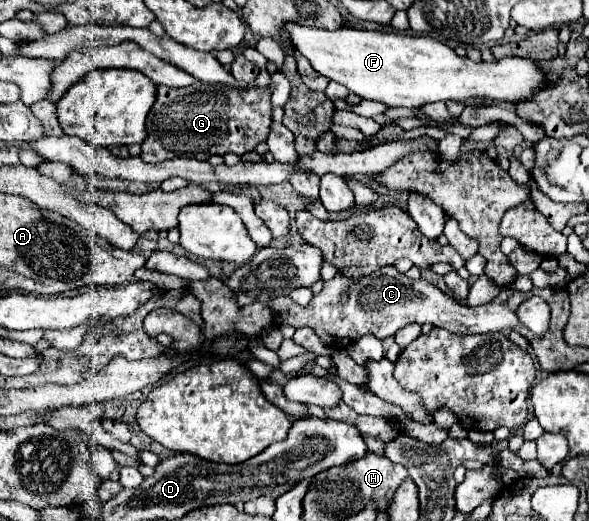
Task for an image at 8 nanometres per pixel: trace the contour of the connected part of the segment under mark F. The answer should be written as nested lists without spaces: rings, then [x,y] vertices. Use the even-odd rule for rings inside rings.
[[[294,22],[284,26],[294,50],[306,56],[312,68],[346,86],[350,92],[364,100],[384,102],[386,106],[418,108],[430,102],[466,100],[466,98],[492,98],[508,100],[512,104],[532,98],[546,88],[542,70],[534,60],[526,58],[502,58],[494,64],[474,64],[470,58],[460,58],[446,44],[430,36],[408,36],[394,32],[372,32],[356,28],[340,28],[334,32],[322,28],[308,28]]]

